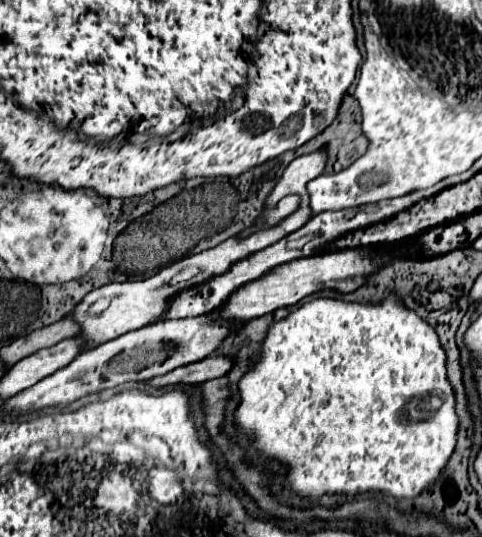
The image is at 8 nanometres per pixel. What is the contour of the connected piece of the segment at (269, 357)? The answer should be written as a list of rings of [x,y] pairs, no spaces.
[[[392,292],[386,300],[374,302],[374,304],[358,304],[358,302],[346,302],[340,298],[316,298],[298,310],[290,312],[286,318],[276,320],[270,324],[264,342],[260,344],[258,358],[254,366],[240,378],[238,382],[240,390],[240,404],[234,412],[236,426],[250,438],[252,446],[266,458],[280,460],[288,466],[286,480],[290,482],[290,490],[298,496],[319,499],[326,494],[358,495],[358,492],[374,490],[382,494],[390,494],[396,500],[414,500],[424,490],[436,484],[438,476],[442,476],[442,468],[446,468],[450,456],[454,454],[456,442],[458,442],[458,428],[460,420],[454,412],[454,388],[450,386],[450,380],[446,376],[446,350],[442,348],[438,340],[438,332],[434,332],[434,326],[426,324],[414,310],[406,308],[402,304],[402,298]]]

